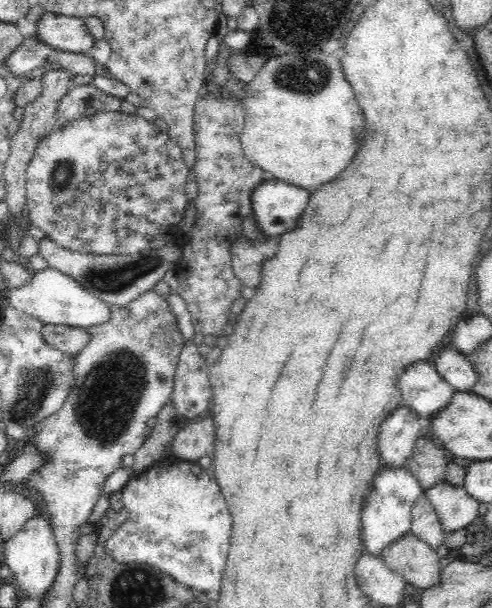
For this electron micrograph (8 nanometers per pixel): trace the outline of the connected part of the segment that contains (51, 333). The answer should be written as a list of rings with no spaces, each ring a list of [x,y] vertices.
[[[47,324],[42,327],[42,335],[47,346],[71,357],[89,343],[89,333],[81,327]]]

